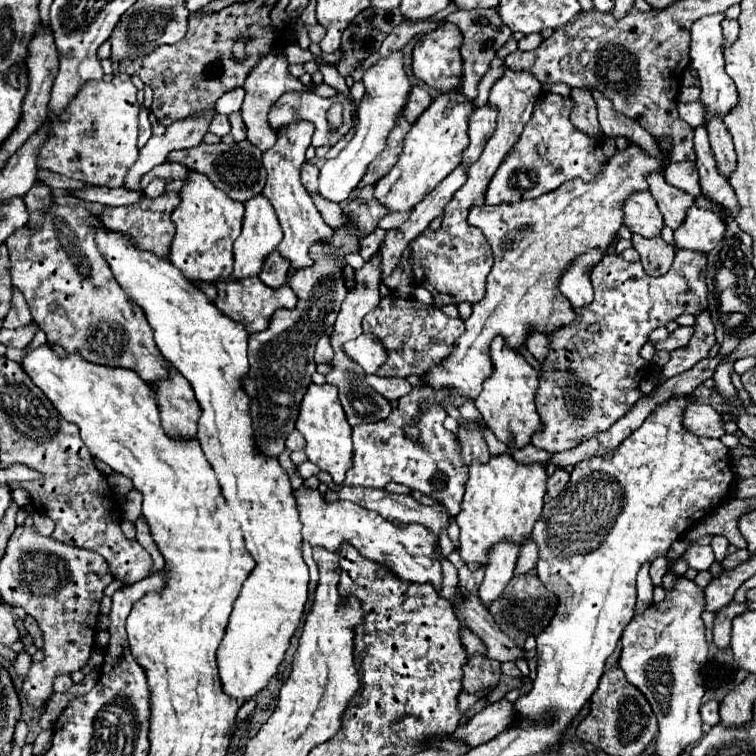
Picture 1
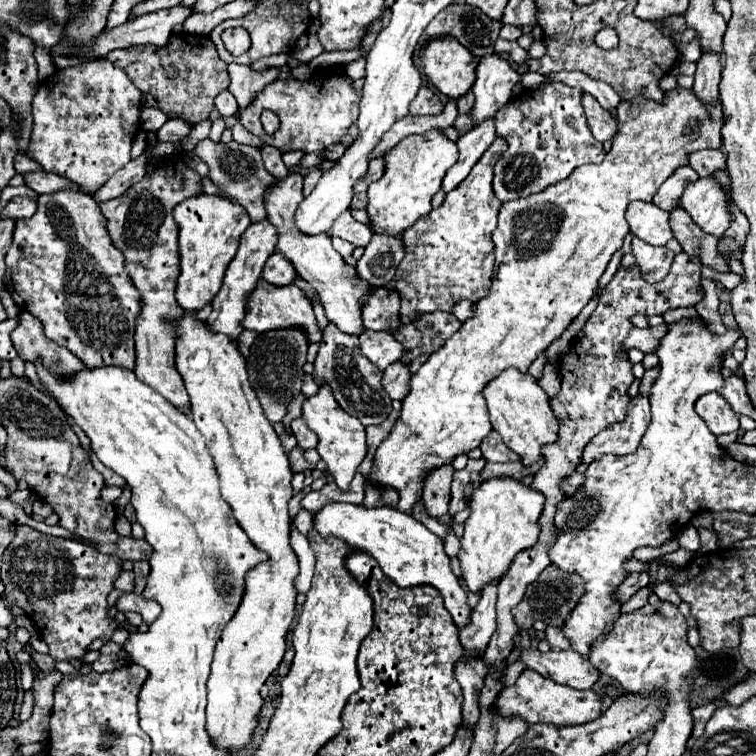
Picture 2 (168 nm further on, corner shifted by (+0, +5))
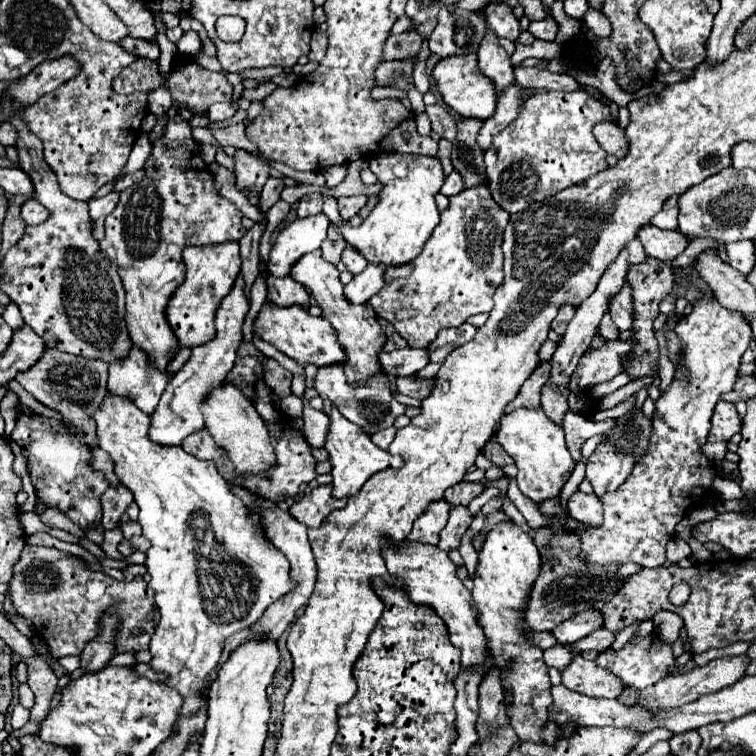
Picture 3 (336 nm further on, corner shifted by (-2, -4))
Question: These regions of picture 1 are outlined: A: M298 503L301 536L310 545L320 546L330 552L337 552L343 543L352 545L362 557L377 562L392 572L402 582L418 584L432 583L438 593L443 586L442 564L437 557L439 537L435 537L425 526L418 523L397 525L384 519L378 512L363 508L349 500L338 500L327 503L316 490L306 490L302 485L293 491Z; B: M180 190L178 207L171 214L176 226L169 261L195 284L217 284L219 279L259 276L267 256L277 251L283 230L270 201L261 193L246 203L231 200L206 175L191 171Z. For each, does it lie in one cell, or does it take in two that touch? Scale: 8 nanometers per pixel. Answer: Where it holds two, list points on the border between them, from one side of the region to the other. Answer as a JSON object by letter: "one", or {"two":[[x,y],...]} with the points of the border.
{"A":"one","B":{"two":[[244,203],[240,233],[232,244],[233,263],[230,274],[231,278]]}}

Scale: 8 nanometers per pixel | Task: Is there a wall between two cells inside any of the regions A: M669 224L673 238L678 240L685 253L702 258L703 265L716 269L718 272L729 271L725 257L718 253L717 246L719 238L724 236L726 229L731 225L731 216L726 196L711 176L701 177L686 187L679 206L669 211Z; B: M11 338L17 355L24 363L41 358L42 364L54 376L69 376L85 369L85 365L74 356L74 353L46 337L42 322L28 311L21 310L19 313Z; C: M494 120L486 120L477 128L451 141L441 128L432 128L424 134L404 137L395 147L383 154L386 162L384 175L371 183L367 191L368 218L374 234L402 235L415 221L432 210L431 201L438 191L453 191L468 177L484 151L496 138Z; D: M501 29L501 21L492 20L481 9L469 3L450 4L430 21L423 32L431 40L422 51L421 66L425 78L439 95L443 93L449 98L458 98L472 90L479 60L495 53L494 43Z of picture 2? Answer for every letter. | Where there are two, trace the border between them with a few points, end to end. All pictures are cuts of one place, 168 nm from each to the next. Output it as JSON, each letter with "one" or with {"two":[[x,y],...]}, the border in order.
{"A":{"two":[[679,206],[687,212],[700,229],[718,238]]},"B":"one","C":{"two":[[457,142],[457,159],[445,173],[440,183],[441,189]]},"D":{"two":[[431,38],[445,34],[453,35],[478,60]]}}

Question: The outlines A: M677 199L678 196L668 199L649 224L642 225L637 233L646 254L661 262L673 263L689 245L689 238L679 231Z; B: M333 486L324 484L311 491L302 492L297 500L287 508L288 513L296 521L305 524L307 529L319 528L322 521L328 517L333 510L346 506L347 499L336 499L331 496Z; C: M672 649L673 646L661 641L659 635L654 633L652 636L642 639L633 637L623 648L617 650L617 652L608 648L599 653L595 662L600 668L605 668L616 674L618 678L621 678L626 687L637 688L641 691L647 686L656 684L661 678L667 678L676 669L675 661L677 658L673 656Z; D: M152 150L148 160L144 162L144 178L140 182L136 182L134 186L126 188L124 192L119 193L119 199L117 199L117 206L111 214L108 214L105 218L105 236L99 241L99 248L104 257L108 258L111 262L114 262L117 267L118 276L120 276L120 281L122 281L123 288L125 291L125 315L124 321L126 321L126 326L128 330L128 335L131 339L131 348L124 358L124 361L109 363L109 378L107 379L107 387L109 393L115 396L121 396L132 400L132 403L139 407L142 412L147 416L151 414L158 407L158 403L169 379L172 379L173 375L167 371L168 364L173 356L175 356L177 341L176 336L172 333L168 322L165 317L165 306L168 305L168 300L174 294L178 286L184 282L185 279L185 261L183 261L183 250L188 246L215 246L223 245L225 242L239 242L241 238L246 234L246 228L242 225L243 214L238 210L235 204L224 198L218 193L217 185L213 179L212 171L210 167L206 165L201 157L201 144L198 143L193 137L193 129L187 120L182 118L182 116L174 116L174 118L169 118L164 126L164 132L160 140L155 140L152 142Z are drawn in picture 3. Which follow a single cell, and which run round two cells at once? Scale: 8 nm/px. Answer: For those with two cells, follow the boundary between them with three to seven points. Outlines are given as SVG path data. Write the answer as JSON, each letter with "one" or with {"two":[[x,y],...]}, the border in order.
{"A":{"two":[[648,224],[664,229],[678,229]]},"B":"one","C":"one","D":{"two":[[131,343],[133,342],[141,347],[148,356],[148,359],[169,378]]}}

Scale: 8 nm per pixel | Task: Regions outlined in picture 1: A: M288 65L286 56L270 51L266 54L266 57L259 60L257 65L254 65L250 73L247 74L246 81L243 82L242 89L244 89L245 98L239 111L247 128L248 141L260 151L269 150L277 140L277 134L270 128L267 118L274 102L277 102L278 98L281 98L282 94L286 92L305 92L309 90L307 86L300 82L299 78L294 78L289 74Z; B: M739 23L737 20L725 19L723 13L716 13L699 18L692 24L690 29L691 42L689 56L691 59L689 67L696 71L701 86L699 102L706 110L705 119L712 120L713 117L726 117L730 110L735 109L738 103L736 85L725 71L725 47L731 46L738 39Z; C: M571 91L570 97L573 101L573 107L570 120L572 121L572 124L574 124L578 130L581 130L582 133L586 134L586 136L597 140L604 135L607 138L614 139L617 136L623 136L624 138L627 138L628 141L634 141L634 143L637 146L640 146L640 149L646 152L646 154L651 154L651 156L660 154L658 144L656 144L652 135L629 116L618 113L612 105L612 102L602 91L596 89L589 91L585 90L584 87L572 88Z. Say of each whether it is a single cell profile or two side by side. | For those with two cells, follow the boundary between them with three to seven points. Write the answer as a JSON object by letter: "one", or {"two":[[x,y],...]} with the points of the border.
{"A":"one","B":{"two":[[725,19],[720,24],[725,46]]},"C":{"two":[[591,91],[590,93],[596,106],[598,124],[605,134]]}}

